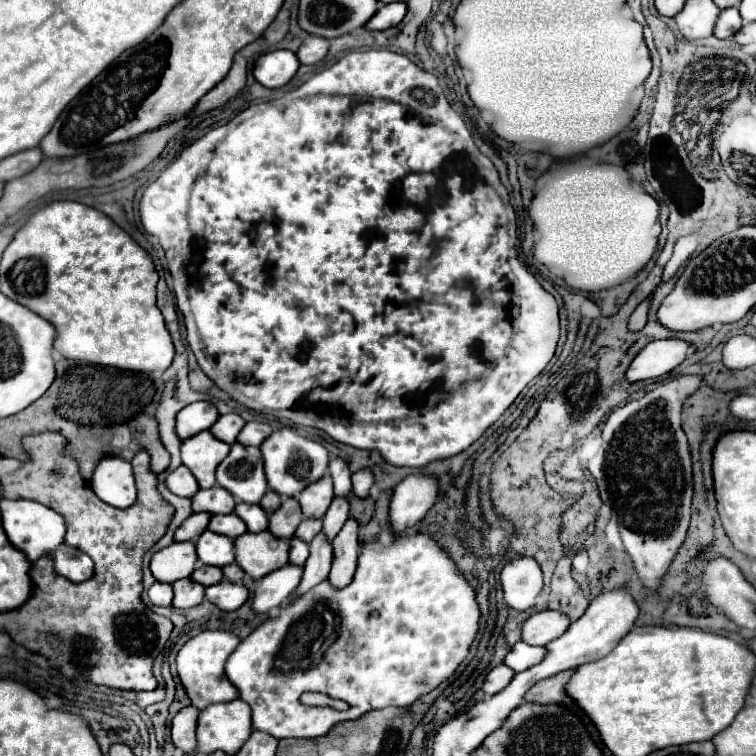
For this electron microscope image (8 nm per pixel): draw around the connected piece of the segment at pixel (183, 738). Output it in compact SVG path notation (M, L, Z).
M188 705L176 713L172 719L172 741L178 749L194 751L196 749L196 719L200 715L200 709Z

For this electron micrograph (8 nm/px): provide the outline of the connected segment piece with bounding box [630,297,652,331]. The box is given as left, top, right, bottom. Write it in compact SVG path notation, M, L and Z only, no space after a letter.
M648 297L648 299L632 313L632 317L630 317L630 329L632 329L632 331L640 331L640 329L646 325L646 321L648 321L648 311L650 311L650 303L652 303L652 299Z

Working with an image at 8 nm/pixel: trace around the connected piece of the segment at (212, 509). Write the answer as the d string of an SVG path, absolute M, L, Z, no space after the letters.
M214 485L210 489L200 489L194 497L192 497L192 509L198 511L208 511L214 515L220 513L232 513L236 507L236 501L232 497L230 491L224 491L224 487Z

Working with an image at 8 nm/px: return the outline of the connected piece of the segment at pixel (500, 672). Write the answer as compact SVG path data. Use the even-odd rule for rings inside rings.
M498 665L498 667L494 667L494 669L488 673L488 677L486 677L484 685L482 685L482 691L484 691L486 695L496 695L500 689L504 689L504 687L510 683L510 679L512 679L514 675L516 675L516 671L512 671L510 667Z

